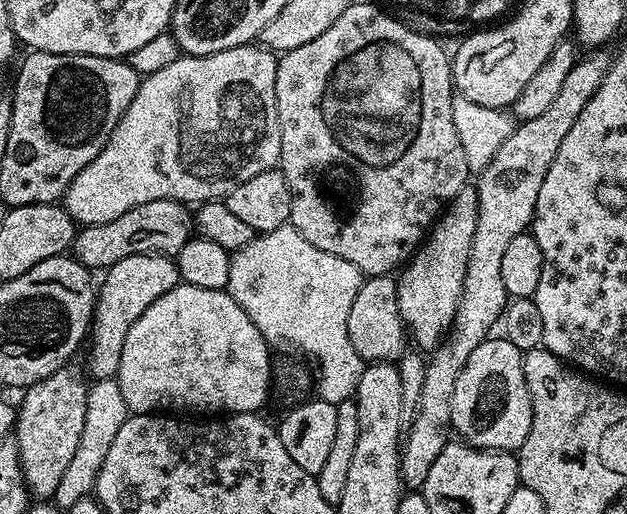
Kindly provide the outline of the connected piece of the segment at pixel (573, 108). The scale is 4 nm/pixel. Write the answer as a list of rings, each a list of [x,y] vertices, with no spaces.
[[[596,49],[585,57],[577,58],[575,65],[566,73],[562,89],[558,89],[549,107],[538,117],[517,122],[515,129],[502,141],[502,149],[494,153],[490,165],[479,172],[474,186],[478,197],[478,225],[474,225],[474,241],[470,244],[470,261],[466,261],[464,292],[456,310],[456,316],[448,334],[439,347],[431,352],[426,363],[426,377],[422,377],[421,400],[418,401],[416,416],[403,436],[400,449],[400,481],[405,488],[423,488],[426,473],[430,465],[438,458],[438,453],[450,442],[452,430],[452,406],[454,405],[454,385],[458,382],[458,373],[466,365],[470,353],[489,338],[492,326],[501,322],[505,308],[510,302],[506,285],[502,285],[502,257],[506,254],[506,245],[514,241],[516,235],[523,235],[531,228],[532,218],[536,215],[538,193],[554,153],[562,145],[566,133],[570,133],[574,121],[578,121],[586,101],[602,85],[604,74],[610,66],[607,50]]]

